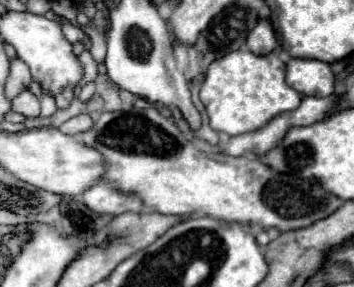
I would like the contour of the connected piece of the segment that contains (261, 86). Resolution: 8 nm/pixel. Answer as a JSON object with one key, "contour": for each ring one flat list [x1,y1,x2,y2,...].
{"contour":[[236,50,220,60,214,60,200,88,200,100,206,106,212,130,224,132,228,136,238,136,262,128,282,112,296,110,302,98,294,88,286,84,284,68,286,66,278,58,278,52,256,56,248,50]]}

